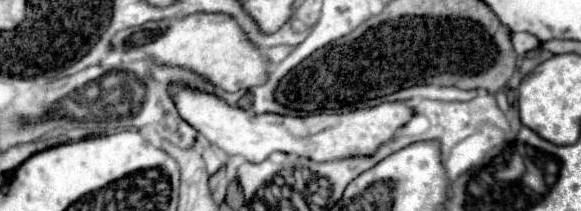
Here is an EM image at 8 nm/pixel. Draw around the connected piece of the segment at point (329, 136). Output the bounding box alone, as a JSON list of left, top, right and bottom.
[168,81,414,163]

